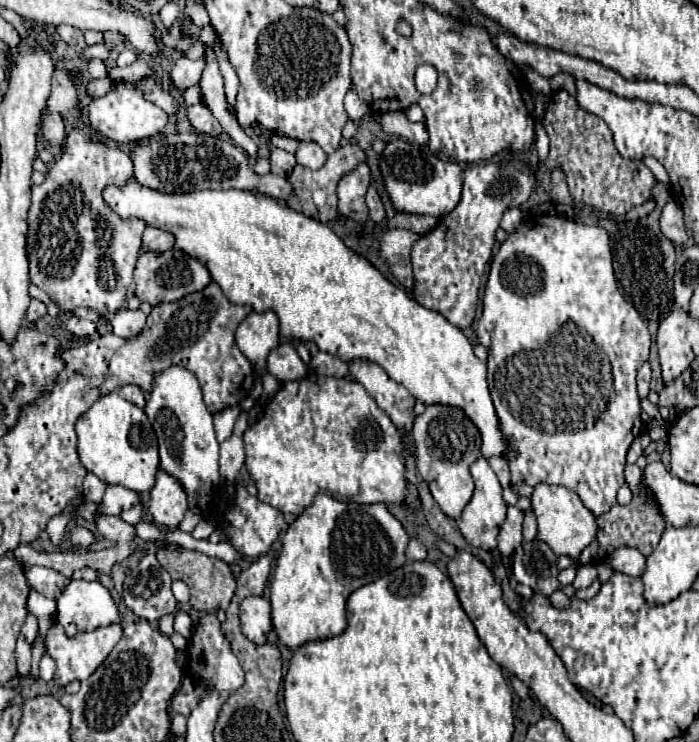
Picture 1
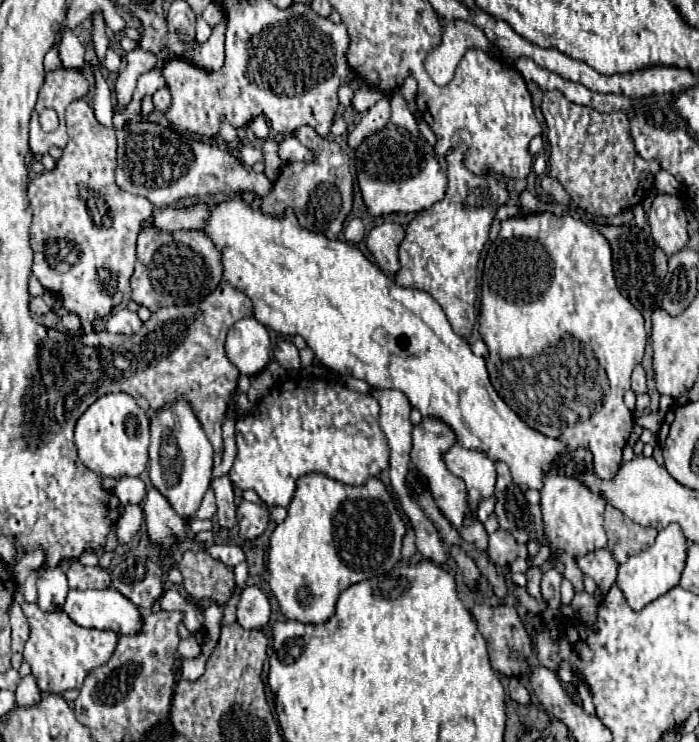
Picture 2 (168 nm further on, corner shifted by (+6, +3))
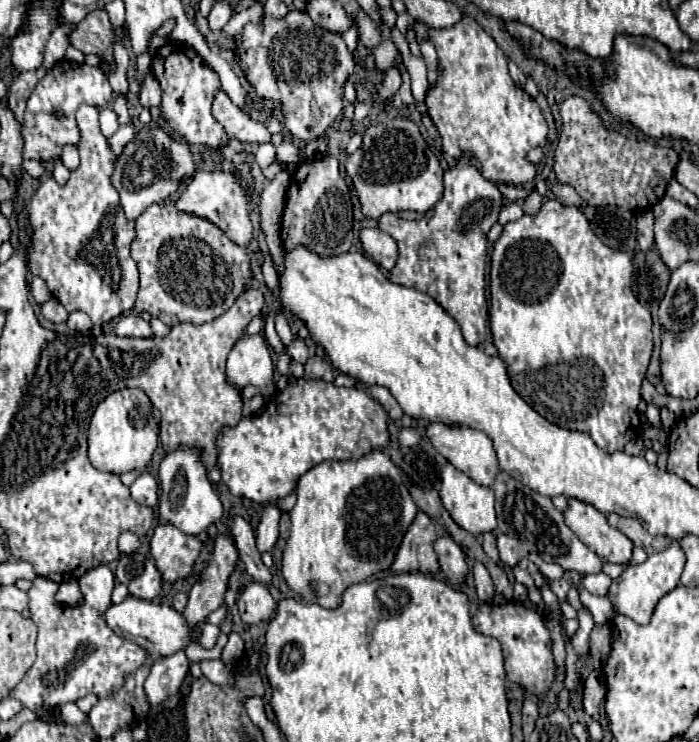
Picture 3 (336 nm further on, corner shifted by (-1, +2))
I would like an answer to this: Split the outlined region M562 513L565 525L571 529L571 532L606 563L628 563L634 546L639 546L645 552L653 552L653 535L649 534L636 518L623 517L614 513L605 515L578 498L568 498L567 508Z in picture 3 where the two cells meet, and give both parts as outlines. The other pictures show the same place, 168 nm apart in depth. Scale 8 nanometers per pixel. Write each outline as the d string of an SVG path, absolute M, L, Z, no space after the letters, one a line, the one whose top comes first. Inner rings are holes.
M568 498L567 508L562 513L565 525L571 529L571 532L573 532L589 550L593 550L595 554L598 554L604 562L614 564L628 563L634 545L625 534L622 534L622 532L619 532L619 530L616 530L608 524L607 515L591 506L591 504L582 502L582 500L578 498Z
M611 513L607 515L607 520L611 527L625 534L634 546L639 546L645 552L653 552L653 535L649 534L638 519Z

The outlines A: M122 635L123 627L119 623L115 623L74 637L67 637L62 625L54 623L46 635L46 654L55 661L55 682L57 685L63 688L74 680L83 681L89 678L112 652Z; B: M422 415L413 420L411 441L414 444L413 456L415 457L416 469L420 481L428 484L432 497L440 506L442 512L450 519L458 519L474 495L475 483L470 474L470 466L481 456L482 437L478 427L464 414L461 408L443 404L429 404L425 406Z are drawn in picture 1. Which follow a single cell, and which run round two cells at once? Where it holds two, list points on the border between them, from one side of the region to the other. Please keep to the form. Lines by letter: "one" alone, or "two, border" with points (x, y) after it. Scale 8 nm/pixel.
A: one
B: one

